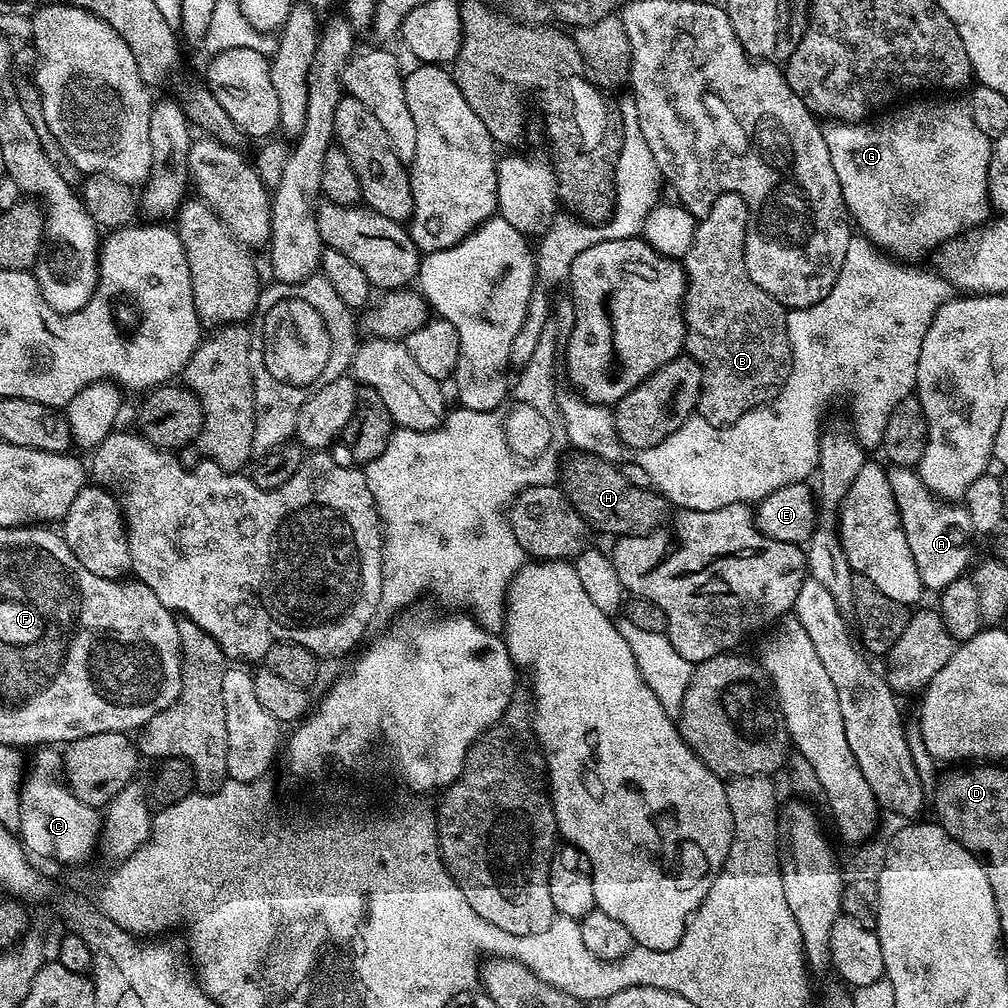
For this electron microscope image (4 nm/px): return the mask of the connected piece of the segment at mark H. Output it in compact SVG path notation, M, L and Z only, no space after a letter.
M584 450L581 456L572 456L562 468L562 488L568 500L575 505L578 514L600 532L616 532L615 534L652 534L660 523L670 516L670 504L665 497L652 488L630 486L626 478L622 478L619 467L613 461L602 456L594 456L591 451Z

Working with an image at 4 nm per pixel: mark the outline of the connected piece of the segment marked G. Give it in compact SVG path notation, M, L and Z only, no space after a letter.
M940 100L937 102L937 104L908 104L905 106L904 112L892 112L889 114L889 116L883 116L884 115L881 115L879 118L869 119L867 122L832 122L823 129L824 137L826 138L826 150L830 150L830 163L834 165L834 174L838 174L838 186L842 188L842 198L844 199L844 204L848 208L849 217L851 217L851 219L854 221L855 227L859 229L859 231L863 233L867 239L871 240L877 248L883 250L885 253L891 254L896 258L908 258L904 256L920 256L923 254L923 252L930 251L931 248L934 248L933 250L939 249L941 246L947 245L944 243L946 243L951 236L956 236L959 234L959 232L962 232L962 234L967 233L969 230L983 225L985 221L989 219L988 212L990 213L990 203L988 199L987 188L987 166L990 164L992 140L986 134L982 134L982 130L978 130L978 126L974 126L974 118L968 112L967 107L965 107L961 101L959 104L959 102L956 100Z

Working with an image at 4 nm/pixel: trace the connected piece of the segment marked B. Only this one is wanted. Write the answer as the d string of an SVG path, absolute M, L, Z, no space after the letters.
M724 192L712 201L710 210L697 223L694 242L690 250L682 258L686 283L684 285L684 347L683 351L691 359L700 363L702 370L702 382L700 383L700 402L698 405L698 415L716 428L723 428L725 424L733 424L738 418L742 418L751 408L757 407L761 403L760 395L767 388L775 389L788 374L788 369L792 362L792 347L790 346L790 334L788 333L788 312L783 304L779 304L762 286L755 284L746 270L744 261L744 239L746 238L746 226L748 225L748 211L746 202L733 192Z

